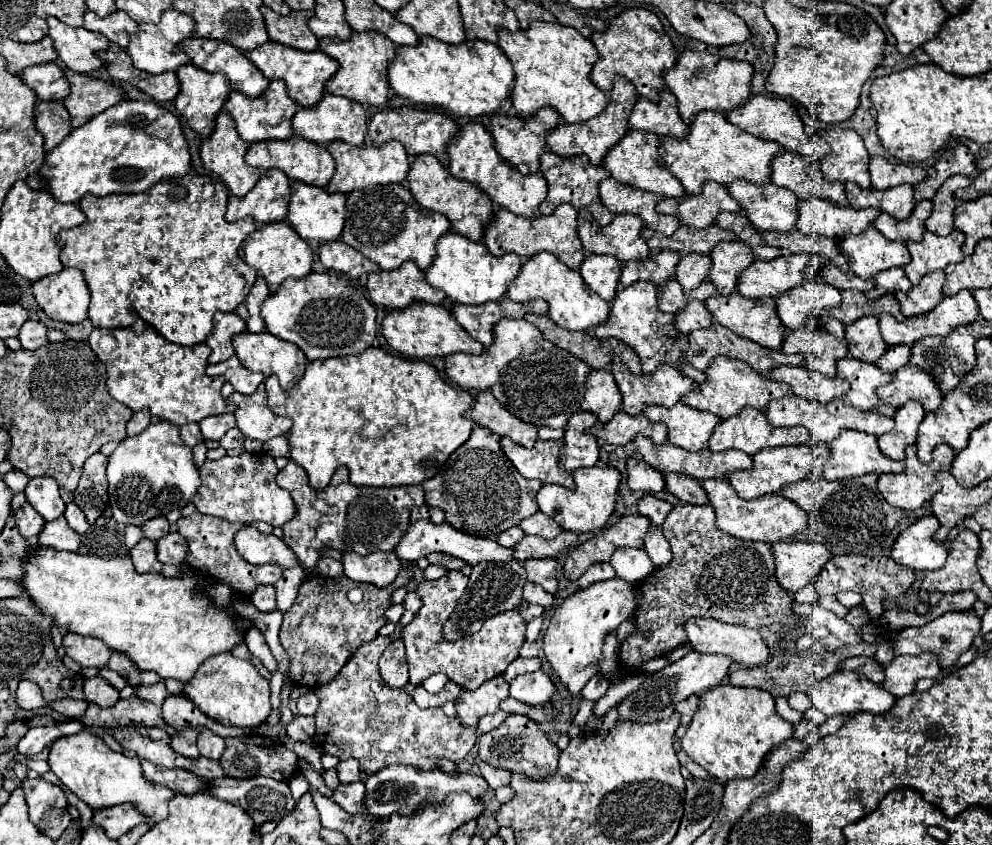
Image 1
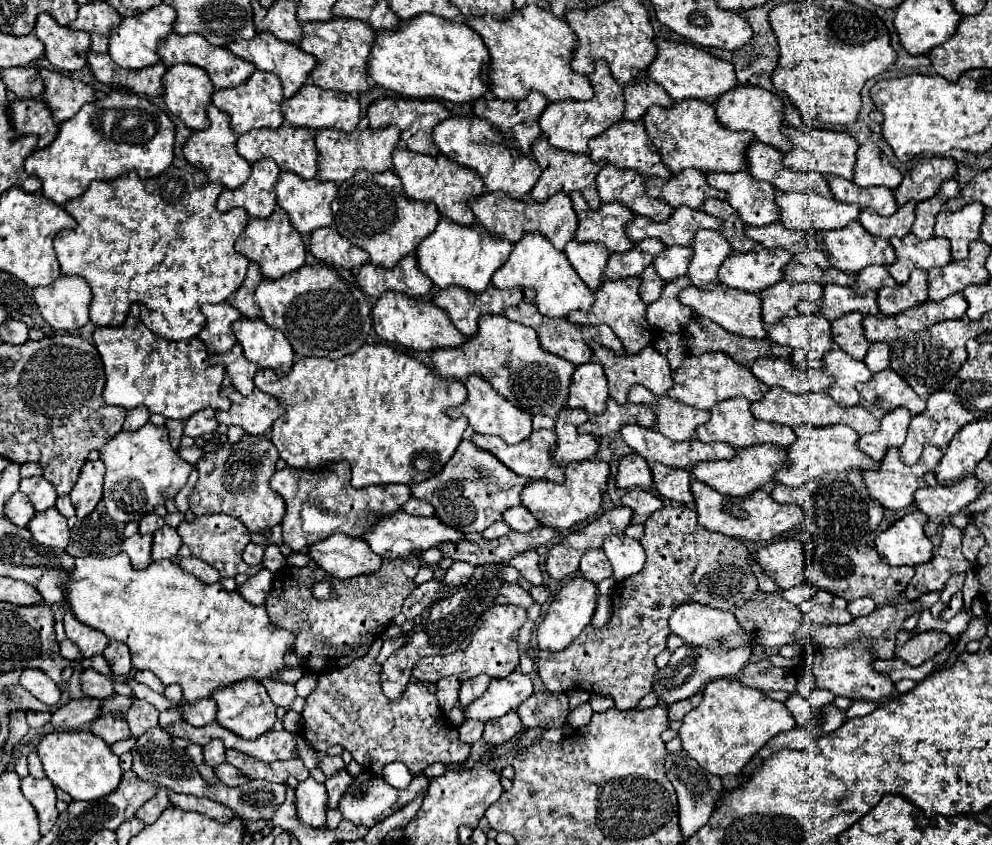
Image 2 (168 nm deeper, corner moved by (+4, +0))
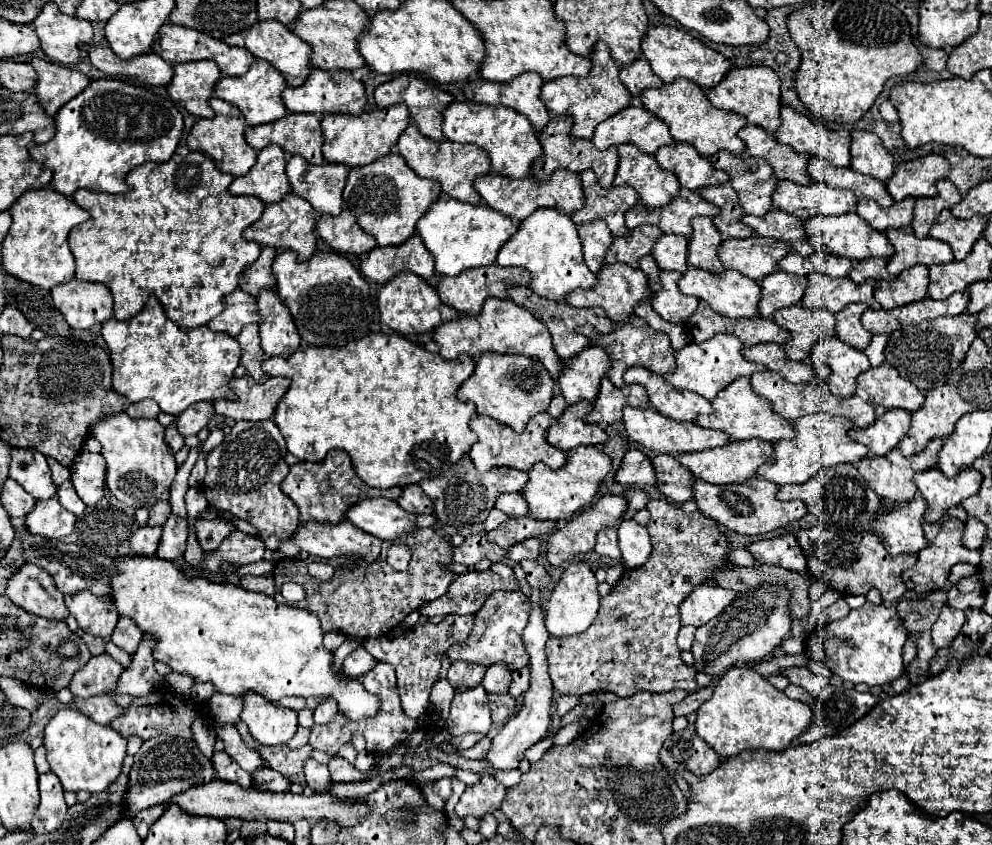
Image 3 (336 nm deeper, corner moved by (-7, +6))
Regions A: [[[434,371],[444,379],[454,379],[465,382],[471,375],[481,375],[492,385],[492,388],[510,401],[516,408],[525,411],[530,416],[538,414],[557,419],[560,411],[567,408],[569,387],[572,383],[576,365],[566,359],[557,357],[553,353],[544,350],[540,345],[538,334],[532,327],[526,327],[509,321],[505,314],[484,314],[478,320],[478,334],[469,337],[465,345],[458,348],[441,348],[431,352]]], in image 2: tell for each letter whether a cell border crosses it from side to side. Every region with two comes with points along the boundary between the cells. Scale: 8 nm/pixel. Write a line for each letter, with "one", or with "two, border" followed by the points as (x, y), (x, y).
A: one

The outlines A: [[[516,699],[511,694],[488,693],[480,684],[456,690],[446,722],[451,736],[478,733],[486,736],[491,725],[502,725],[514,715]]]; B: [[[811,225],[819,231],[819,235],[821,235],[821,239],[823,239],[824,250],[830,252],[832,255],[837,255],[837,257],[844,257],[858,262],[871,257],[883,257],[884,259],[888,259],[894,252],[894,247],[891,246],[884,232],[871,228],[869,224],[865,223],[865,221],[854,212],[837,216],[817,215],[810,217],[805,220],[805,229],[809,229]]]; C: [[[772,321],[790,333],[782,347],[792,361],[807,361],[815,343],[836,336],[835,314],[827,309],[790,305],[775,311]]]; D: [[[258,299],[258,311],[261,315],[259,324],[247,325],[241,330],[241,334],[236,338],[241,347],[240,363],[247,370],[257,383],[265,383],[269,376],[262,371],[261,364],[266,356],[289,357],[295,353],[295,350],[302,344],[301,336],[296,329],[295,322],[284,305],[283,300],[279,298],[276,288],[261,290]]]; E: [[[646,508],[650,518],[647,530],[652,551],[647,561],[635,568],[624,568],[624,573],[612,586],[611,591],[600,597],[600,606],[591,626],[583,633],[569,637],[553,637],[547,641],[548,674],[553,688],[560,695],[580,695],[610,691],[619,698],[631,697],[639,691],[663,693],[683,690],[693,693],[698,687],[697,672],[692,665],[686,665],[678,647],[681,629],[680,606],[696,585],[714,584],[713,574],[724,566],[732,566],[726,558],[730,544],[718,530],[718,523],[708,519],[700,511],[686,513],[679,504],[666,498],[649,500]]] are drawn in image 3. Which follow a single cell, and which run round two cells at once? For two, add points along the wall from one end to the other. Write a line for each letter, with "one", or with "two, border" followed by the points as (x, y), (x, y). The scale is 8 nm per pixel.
A: two, border (488, 693), (486, 700), (492, 722)
B: one
C: one
D: two, border (258, 324), (259, 342), (265, 356)
E: one

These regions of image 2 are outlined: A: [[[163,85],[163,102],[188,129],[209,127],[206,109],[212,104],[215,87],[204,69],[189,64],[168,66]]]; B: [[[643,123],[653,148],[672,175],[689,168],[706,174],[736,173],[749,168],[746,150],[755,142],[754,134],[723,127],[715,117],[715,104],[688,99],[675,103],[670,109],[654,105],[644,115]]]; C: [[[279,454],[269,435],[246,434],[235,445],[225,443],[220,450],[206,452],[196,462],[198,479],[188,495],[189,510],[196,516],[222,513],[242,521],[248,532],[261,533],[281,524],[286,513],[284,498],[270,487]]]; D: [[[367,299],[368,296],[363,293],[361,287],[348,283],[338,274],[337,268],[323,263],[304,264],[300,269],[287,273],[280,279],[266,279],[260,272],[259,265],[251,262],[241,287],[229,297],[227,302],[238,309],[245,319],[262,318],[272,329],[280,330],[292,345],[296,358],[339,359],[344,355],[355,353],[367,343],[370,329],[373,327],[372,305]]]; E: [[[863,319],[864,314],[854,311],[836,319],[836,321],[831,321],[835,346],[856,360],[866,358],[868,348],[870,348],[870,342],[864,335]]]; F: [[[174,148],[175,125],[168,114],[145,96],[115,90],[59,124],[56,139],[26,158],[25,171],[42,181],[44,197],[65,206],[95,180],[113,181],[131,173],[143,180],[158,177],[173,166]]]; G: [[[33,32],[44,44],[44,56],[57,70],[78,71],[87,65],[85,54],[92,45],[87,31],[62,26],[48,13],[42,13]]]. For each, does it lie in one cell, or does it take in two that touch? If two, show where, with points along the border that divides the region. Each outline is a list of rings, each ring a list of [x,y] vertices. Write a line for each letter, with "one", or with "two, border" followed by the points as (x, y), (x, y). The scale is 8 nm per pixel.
A: one
B: one
C: one
D: two, border (264, 277), (255, 288), (253, 298), (261, 317)
E: one
F: one
G: one

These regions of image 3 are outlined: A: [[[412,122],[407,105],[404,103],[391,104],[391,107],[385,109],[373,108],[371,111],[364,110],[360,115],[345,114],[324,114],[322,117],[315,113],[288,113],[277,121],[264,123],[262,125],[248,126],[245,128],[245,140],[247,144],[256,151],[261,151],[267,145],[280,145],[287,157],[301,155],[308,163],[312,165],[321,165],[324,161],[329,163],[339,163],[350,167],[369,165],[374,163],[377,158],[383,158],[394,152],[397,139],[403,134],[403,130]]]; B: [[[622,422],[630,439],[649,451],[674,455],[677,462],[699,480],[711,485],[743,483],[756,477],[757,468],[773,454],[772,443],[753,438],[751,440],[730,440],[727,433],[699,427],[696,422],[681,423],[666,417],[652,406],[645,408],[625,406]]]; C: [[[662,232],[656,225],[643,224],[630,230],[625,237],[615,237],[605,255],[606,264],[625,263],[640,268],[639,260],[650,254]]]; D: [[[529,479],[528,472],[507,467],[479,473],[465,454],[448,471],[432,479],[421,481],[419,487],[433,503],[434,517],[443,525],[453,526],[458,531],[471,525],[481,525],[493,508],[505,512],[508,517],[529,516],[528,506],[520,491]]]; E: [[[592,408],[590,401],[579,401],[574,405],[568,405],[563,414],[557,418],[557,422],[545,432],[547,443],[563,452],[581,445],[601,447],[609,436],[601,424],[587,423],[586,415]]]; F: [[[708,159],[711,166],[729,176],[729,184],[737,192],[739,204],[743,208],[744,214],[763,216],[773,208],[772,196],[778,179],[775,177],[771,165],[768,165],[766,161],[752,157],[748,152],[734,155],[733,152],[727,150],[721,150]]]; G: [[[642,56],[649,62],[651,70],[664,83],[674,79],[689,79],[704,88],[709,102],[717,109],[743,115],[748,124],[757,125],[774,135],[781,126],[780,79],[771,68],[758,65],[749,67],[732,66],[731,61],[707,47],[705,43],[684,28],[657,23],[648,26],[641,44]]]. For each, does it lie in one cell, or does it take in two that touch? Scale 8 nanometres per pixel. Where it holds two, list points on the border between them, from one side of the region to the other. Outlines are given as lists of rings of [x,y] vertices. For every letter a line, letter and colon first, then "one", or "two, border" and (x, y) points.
A: two, border (321, 117), (320, 130), (323, 137), (321, 154), (325, 160)
B: two, border (730, 441), (713, 448), (680, 452), (675, 456)
C: one
D: two, border (519, 492), (510, 491), (502, 493), (494, 501), (494, 507)
E: one
F: one
G: two, border (732, 66), (718, 82), (705, 91)

